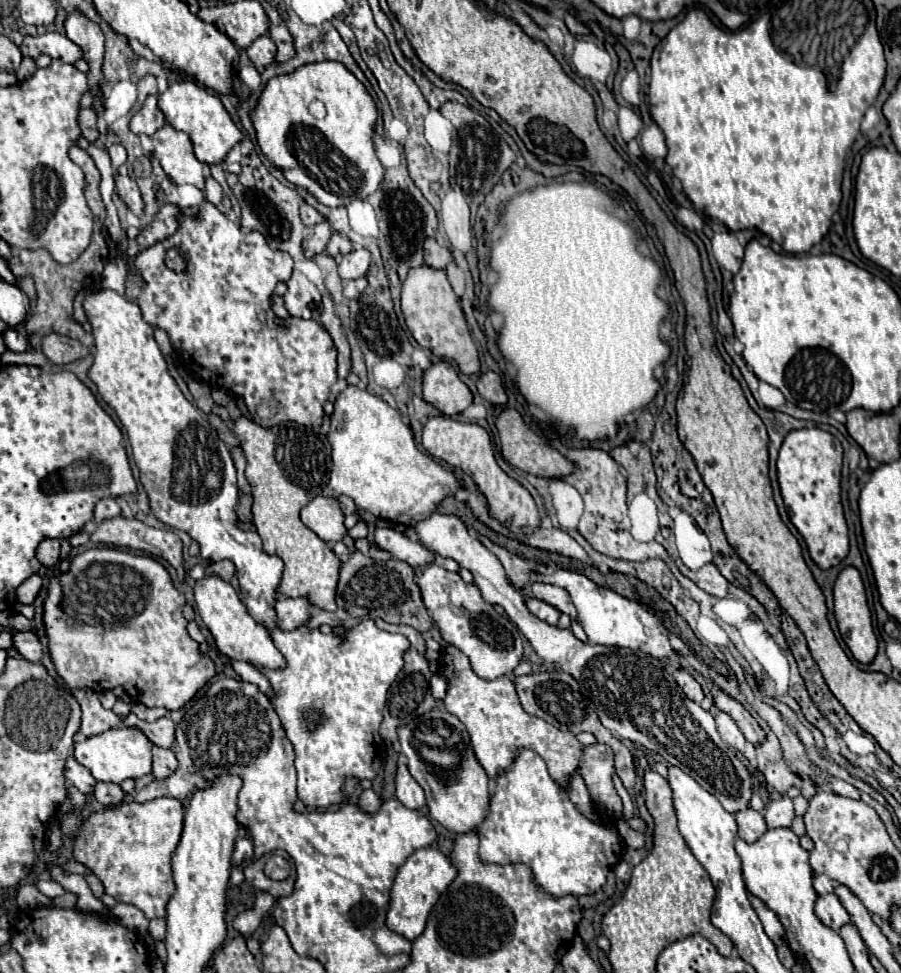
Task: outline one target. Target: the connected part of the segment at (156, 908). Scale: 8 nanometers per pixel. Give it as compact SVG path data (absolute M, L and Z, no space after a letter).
M159 797L147 803L123 803L113 809L93 813L81 827L79 837L75 839L73 855L79 863L87 865L105 885L105 893L113 895L119 903L129 903L139 907L147 919L165 917L165 907L171 895L175 893L171 857L179 845L183 833L183 803L171 797Z

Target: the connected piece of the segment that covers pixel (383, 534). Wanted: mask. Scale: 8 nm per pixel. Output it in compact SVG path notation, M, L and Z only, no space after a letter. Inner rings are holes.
M375 529L373 533L375 543L389 551L393 557L409 563L411 567L419 567L419 565L429 565L435 561L435 553L425 549L421 543L411 541L409 537L405 537L403 533L395 531L395 529Z

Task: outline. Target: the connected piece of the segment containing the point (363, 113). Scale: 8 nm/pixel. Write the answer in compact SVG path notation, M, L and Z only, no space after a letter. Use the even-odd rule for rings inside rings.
M323 61L323 63L311 63L303 65L297 71L289 75L277 75L273 77L265 91L261 93L259 105L251 113L255 131L257 131L257 143L261 151L273 161L275 167L279 167L287 181L305 187L311 191L323 205L327 207L343 207L353 199L365 199L383 181L383 165L375 153L373 145L373 133L377 123L377 105L365 85L345 67L337 61ZM313 99L319 99L327 107L327 115L323 119L315 119L309 113L309 103Z

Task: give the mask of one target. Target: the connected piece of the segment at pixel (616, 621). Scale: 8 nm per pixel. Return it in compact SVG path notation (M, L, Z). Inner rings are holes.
M557 569L555 573L539 571L537 579L543 583L565 587L569 591L569 595L577 607L577 617L579 617L581 625L585 627L585 633L591 643L599 643L599 645L607 645L607 647L627 647L633 651L639 649L647 655L657 657L659 661L663 661L665 665L669 665L673 669L681 669L681 657L671 647L669 635L665 633L665 625L663 625L661 617L655 611L651 611L649 605L635 601L635 599L627 599L605 585L597 585L587 575L577 573L577 571L565 571L565 569Z

